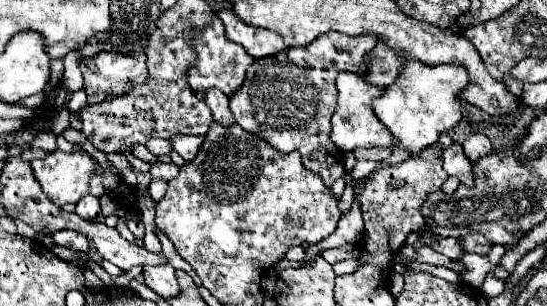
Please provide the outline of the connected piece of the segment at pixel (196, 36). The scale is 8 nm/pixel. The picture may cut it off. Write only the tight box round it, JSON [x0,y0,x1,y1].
[188,16,252,96]

